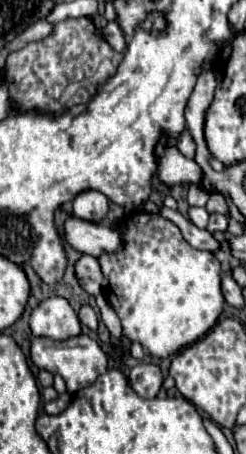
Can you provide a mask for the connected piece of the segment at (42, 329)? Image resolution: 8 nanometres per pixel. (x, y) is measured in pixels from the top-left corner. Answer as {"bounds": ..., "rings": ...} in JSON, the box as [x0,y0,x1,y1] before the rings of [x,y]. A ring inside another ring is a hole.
{"bounds":[29,297,81,341],"rings":[[[49,297],[33,309],[29,317],[29,325],[33,335],[49,337],[55,341],[65,341],[81,335],[81,321],[67,299]]]}

